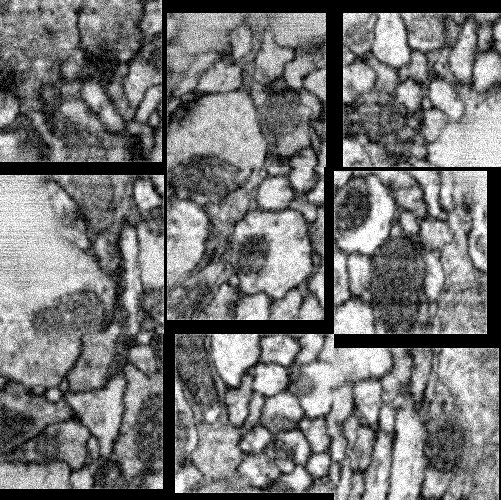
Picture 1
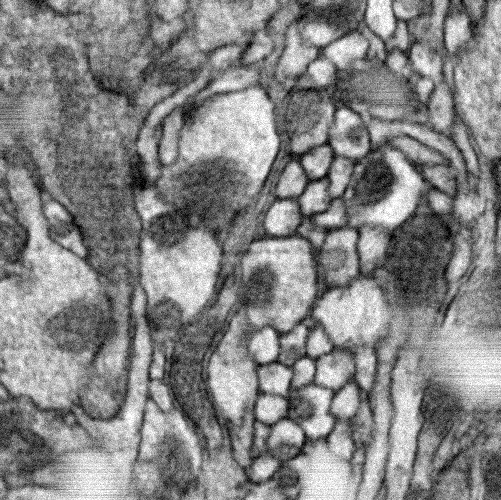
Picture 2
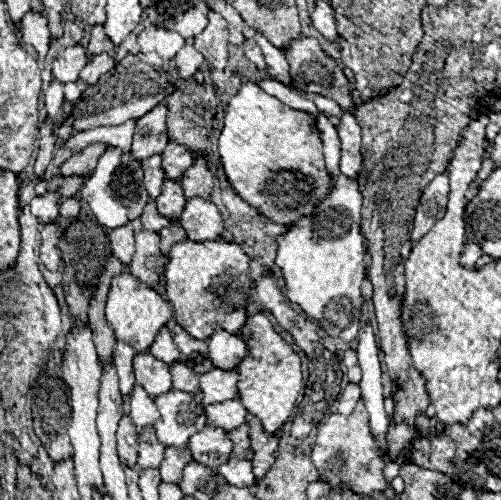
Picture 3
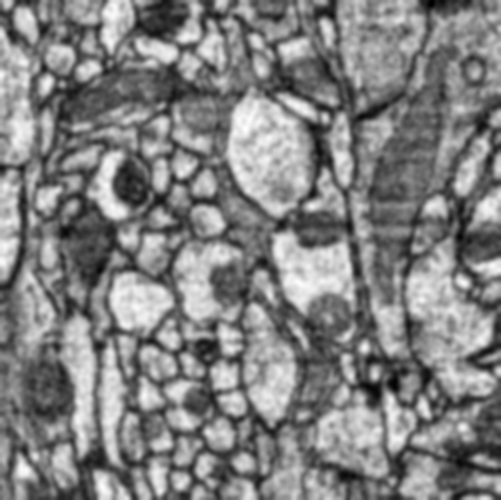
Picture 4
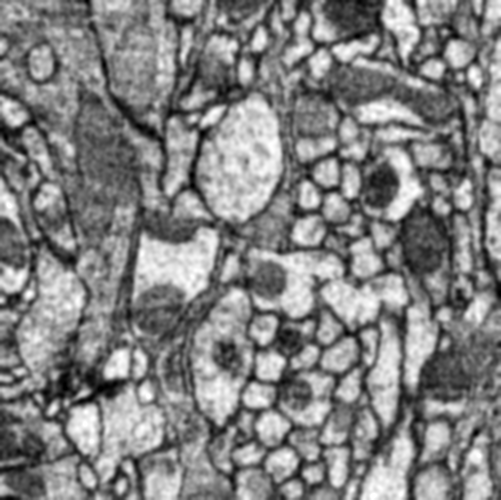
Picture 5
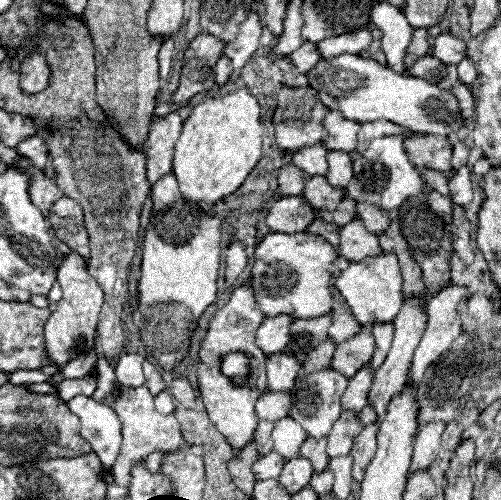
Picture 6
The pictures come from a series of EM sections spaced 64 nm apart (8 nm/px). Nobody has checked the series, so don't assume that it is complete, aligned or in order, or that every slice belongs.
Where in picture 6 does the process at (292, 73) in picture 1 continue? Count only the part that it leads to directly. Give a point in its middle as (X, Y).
(302, 61)

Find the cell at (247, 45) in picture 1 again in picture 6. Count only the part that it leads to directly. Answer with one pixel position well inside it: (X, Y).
(223, 71)

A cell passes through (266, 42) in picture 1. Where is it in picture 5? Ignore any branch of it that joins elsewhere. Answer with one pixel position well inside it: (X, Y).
(298, 46)

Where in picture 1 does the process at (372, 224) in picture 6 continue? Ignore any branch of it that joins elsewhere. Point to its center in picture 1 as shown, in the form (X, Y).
(358, 267)

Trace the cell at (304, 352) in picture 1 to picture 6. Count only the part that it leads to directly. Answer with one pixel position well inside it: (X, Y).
(319, 359)

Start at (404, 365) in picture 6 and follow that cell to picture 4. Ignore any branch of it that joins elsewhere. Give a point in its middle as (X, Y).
(112, 395)

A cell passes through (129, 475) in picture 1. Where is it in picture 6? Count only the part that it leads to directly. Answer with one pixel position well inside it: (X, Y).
(144, 430)

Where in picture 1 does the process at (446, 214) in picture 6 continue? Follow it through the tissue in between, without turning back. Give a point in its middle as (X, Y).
(408, 222)

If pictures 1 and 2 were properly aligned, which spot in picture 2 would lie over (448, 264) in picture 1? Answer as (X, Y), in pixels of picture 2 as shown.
(475, 247)

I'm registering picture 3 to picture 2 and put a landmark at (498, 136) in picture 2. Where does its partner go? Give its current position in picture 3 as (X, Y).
(8, 146)

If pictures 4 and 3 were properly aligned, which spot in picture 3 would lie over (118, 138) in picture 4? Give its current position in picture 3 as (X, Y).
(115, 136)

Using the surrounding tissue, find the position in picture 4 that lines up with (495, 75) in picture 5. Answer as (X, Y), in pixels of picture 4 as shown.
(22, 77)

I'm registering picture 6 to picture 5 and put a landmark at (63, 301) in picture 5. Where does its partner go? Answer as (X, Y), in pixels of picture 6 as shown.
(81, 300)

